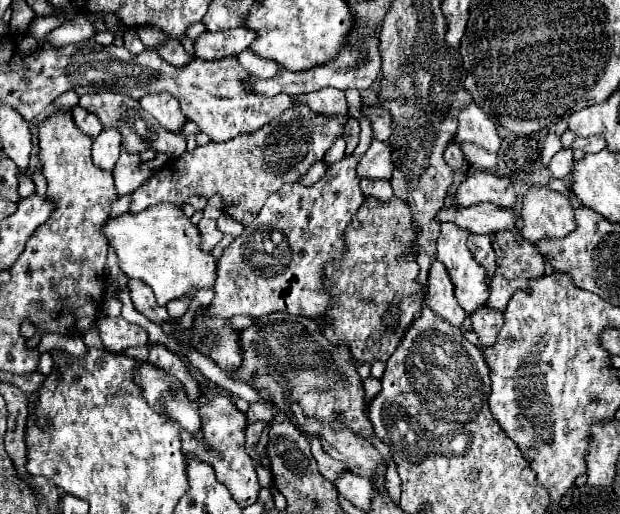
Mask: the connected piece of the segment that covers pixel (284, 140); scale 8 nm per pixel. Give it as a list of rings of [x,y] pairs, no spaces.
[[[299,105],[287,109],[281,117],[251,135],[237,135],[225,143],[207,143],[197,147],[193,153],[175,159],[173,165],[155,171],[137,191],[133,191],[129,213],[139,213],[149,205],[165,201],[183,207],[193,195],[211,197],[213,193],[221,193],[225,212],[239,223],[249,225],[271,193],[285,183],[297,183],[315,161],[325,157],[325,151],[333,141],[343,135],[345,121],[347,117],[315,115],[307,105]]]

